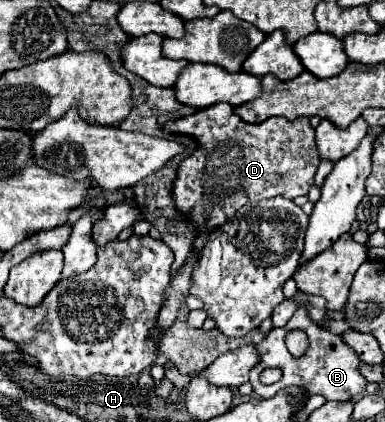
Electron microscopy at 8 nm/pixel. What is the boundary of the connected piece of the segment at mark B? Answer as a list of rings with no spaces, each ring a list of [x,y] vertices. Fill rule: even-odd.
[[[300,306],[294,316],[290,318],[290,322],[284,326],[284,328],[274,328],[266,334],[264,342],[256,344],[256,350],[258,350],[258,364],[250,370],[250,384],[254,388],[254,392],[260,396],[260,398],[274,398],[280,390],[284,388],[290,388],[290,386],[296,386],[300,390],[304,390],[304,396],[310,398],[310,396],[324,396],[326,400],[338,400],[338,402],[346,402],[346,400],[356,400],[354,396],[358,394],[364,394],[366,392],[366,378],[360,374],[360,360],[358,360],[358,354],[354,354],[354,350],[350,350],[346,346],[346,342],[338,336],[338,334],[332,334],[328,332],[326,328],[318,326],[312,322],[312,318],[308,316],[308,308],[306,306]],[[292,328],[300,328],[308,334],[310,338],[310,346],[306,350],[304,356],[300,358],[294,358],[286,346],[284,346],[284,334]],[[272,366],[278,366],[282,370],[282,380],[278,380],[276,384],[270,384],[270,386],[264,386],[258,376],[264,368],[272,368]]]

